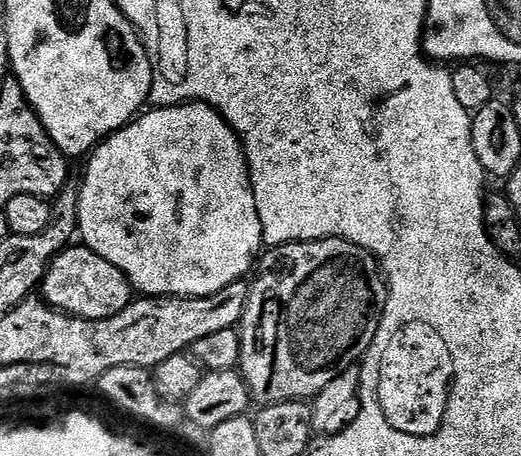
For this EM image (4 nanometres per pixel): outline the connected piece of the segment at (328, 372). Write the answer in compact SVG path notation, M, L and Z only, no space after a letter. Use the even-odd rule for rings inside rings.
M330 237L320 241L294 241L288 245L276 245L268 248L258 262L257 273L258 269L259 278L255 282L253 280L250 282L243 320L237 326L239 342L241 343L241 355L237 366L238 372L243 374L245 383L251 392L252 402L258 403L260 406L276 405L286 401L314 399L323 388L328 387L329 383L333 382L333 379L341 375L347 368L360 364L372 352L373 346L376 344L375 336L387 306L387 283L380 266L375 258L359 245L349 243L340 237ZM275 301L280 305L279 313L275 313Z

